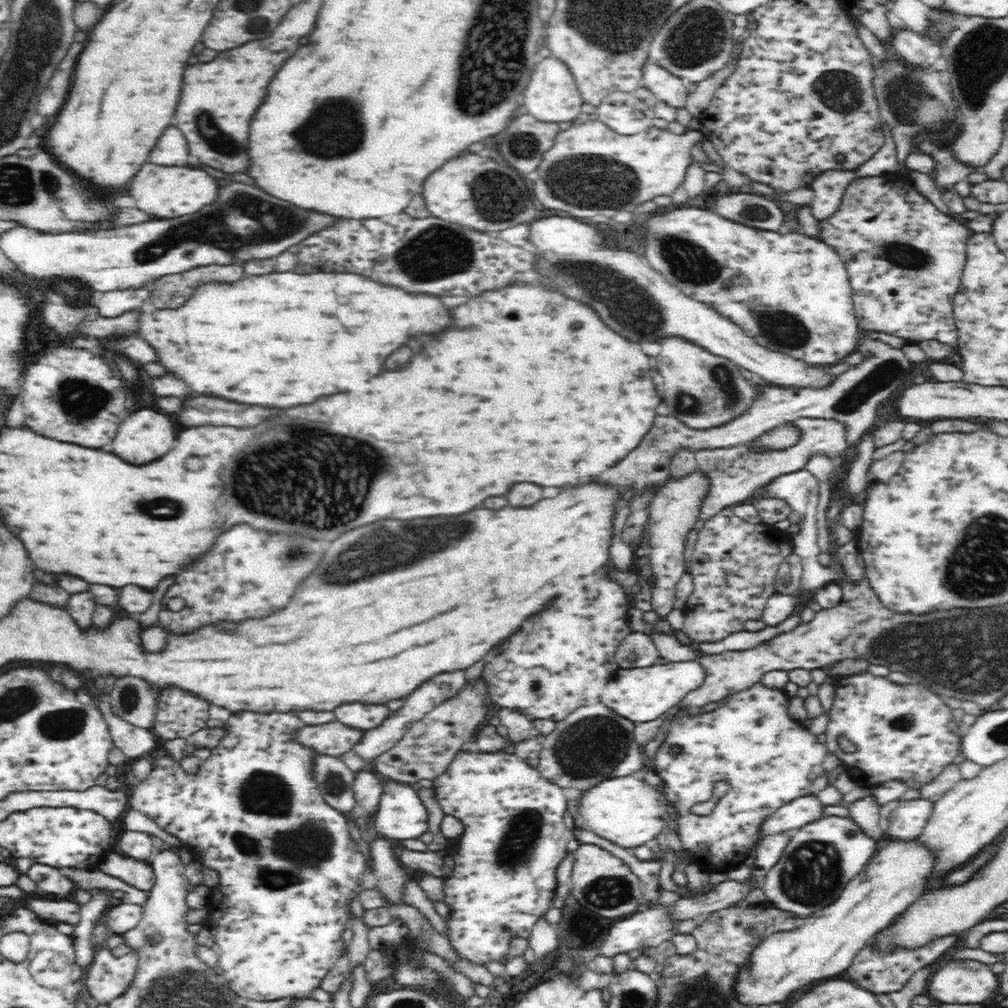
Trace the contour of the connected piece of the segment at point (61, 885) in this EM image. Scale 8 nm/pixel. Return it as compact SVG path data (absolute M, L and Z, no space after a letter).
M34 864L34 866L30 866L27 872L40 892L56 894L56 896L68 896L68 894L74 894L78 890L76 881L72 882L70 878L66 878L59 869L54 870L48 866Z

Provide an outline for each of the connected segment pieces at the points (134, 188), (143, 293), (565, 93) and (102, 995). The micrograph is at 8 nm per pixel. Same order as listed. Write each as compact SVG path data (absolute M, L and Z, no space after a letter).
M144 164L142 172L132 180L132 186L128 190L138 206L138 210L154 216L154 218L178 218L186 214L194 214L206 204L212 204L216 200L218 186L212 176L208 176L202 170L190 170L190 168L164 168L158 164Z
M138 287L126 288L126 290L110 290L104 292L98 302L99 316L104 318L116 318L124 312L141 309L142 302L148 298L148 291Z
M552 56L539 59L521 95L521 103L528 111L528 114L545 123L576 120L583 113L582 106L585 104L568 67Z
M96 947L94 960L85 973L84 987L99 1005L110 1005L125 996L136 976L137 955L134 952L117 957L111 949Z

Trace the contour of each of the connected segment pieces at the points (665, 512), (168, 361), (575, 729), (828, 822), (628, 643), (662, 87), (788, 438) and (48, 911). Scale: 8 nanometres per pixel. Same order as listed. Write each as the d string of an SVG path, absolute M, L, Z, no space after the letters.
M696 469L681 477L668 476L658 488L652 504L650 504L651 522L647 525L645 554L650 560L652 572L652 611L659 617L653 624L654 633L662 636L676 636L676 629L670 626L666 616L674 610L676 585L687 573L686 543L690 532L696 530L696 524L702 520L700 512L704 508L704 500L708 500L712 479L707 473Z
M274 272L274 274L264 274L264 276L244 276L238 282L206 282L196 287L192 296L188 298L186 304L178 308L166 308L166 310L156 310L156 312L142 312L137 322L134 334L140 336L154 352L156 352L156 364L164 366L166 372L170 372L176 380L182 380L188 388L192 388L198 394L204 396L216 396L224 398L228 402L236 404L250 404L250 406L262 406L262 408L290 408L298 404L310 404L318 396L328 396L328 394L368 394L376 390L376 376L384 370L385 360L398 348L403 346L406 338L410 334L420 334L420 332L434 332L450 324L450 318L446 316L446 308L438 304L436 298L430 296L412 296L404 294L400 290L392 290L386 286L380 286L372 280L366 280L362 276L354 274L296 274L296 272Z
M602 701L592 706L577 708L564 720L555 724L550 734L542 737L537 771L543 780L548 780L560 788L576 788L586 791L596 784L633 775L645 770L645 754L635 739L635 723L619 714Z
M824 816L791 837L780 860L766 874L762 892L774 908L808 917L835 901L844 884L868 864L880 846L861 832L851 817Z
M633 631L628 638L622 640L620 648L616 648L615 662L623 670L649 668L658 665L659 652L651 635Z
M649 62L645 68L644 81L645 87L652 92L656 101L665 102L672 108L686 109L689 92L683 79Z
M787 420L759 434L746 445L749 450L755 451L756 455L762 452L781 452L794 448L803 436L803 429L796 424L796 421Z
M26 900L24 906L28 906L28 910L32 910L36 916L50 920L50 924L56 922L64 922L70 926L76 926L80 922L80 913L76 902L52 902L52 900Z

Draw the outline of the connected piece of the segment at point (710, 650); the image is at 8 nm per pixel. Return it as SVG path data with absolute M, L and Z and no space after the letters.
M792 614L788 620L784 620L780 626L766 626L760 632L742 630L729 634L718 642L699 642L698 648L706 655L720 655L724 652L744 651L758 646L764 641L792 630L798 623L802 622L799 614Z

